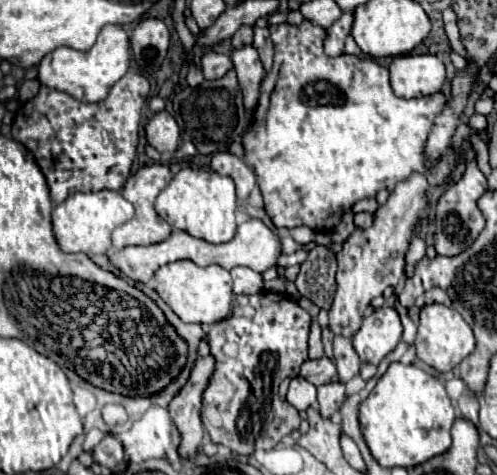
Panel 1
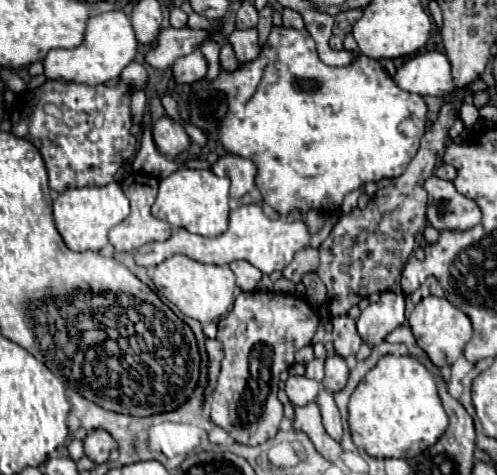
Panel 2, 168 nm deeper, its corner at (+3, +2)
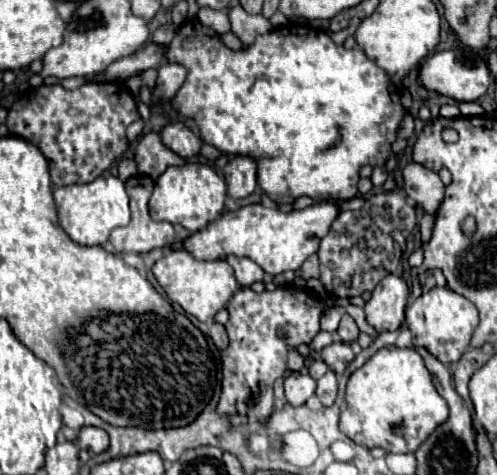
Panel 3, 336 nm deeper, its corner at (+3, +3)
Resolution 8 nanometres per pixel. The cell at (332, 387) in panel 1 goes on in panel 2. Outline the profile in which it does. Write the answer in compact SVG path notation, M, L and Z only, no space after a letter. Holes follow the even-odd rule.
M338 355L326 357L326 377L322 381L322 387L330 393L338 393L346 387L346 381L348 381L346 361L340 359Z

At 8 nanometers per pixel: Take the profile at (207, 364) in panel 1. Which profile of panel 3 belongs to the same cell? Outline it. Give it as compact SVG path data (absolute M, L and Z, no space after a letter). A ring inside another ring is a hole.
M218 322L210 324L208 336L212 338L212 342L214 342L214 346L216 346L218 350L224 350L224 348L228 346L228 334L226 334L226 330L224 330L222 324L218 324Z

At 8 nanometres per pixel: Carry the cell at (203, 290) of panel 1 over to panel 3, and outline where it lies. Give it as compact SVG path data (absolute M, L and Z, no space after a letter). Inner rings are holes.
M170 250L154 266L152 272L158 284L164 288L166 296L180 304L188 314L196 316L200 322L212 322L216 312L222 310L240 284L234 278L234 270L226 260L196 260L188 250Z

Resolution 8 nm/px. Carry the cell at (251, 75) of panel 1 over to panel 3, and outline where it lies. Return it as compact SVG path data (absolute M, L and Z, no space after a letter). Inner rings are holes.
M240 4L228 10L232 32L242 40L244 46L250 46L258 34L270 32L272 24L262 14L248 14Z

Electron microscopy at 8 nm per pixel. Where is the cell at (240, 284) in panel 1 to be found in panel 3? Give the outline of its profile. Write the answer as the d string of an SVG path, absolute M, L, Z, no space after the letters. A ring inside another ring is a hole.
M230 254L230 256L226 256L226 262L234 268L236 280L240 286L248 288L254 282L262 282L262 278L264 278L264 270L256 262L252 262L250 258L238 258L238 256Z

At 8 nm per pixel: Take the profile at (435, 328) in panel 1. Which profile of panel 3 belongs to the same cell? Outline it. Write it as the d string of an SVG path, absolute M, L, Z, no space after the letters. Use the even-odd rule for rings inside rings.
M432 288L426 294L418 296L406 308L406 322L414 336L416 348L426 348L432 356L436 356L444 364L454 364L460 360L464 350L470 344L472 332L478 326L478 310L464 296L456 294L450 288Z

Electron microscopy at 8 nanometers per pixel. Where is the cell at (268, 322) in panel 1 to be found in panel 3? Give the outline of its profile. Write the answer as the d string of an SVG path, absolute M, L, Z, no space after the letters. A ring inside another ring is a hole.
M240 288L228 302L228 312L230 320L226 322L226 330L230 344L222 352L224 380L216 410L226 416L240 412L266 420L274 410L274 380L284 374L290 348L296 348L292 340L302 340L302 344L306 344L320 332L318 320L322 302L300 288L276 288L274 292L264 290L262 294Z

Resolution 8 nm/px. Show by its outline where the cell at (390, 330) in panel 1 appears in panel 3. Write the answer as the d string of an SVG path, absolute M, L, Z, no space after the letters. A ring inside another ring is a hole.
M388 274L372 290L372 298L366 302L364 312L370 326L378 332L398 330L404 320L404 306L408 300L408 284L404 278Z

